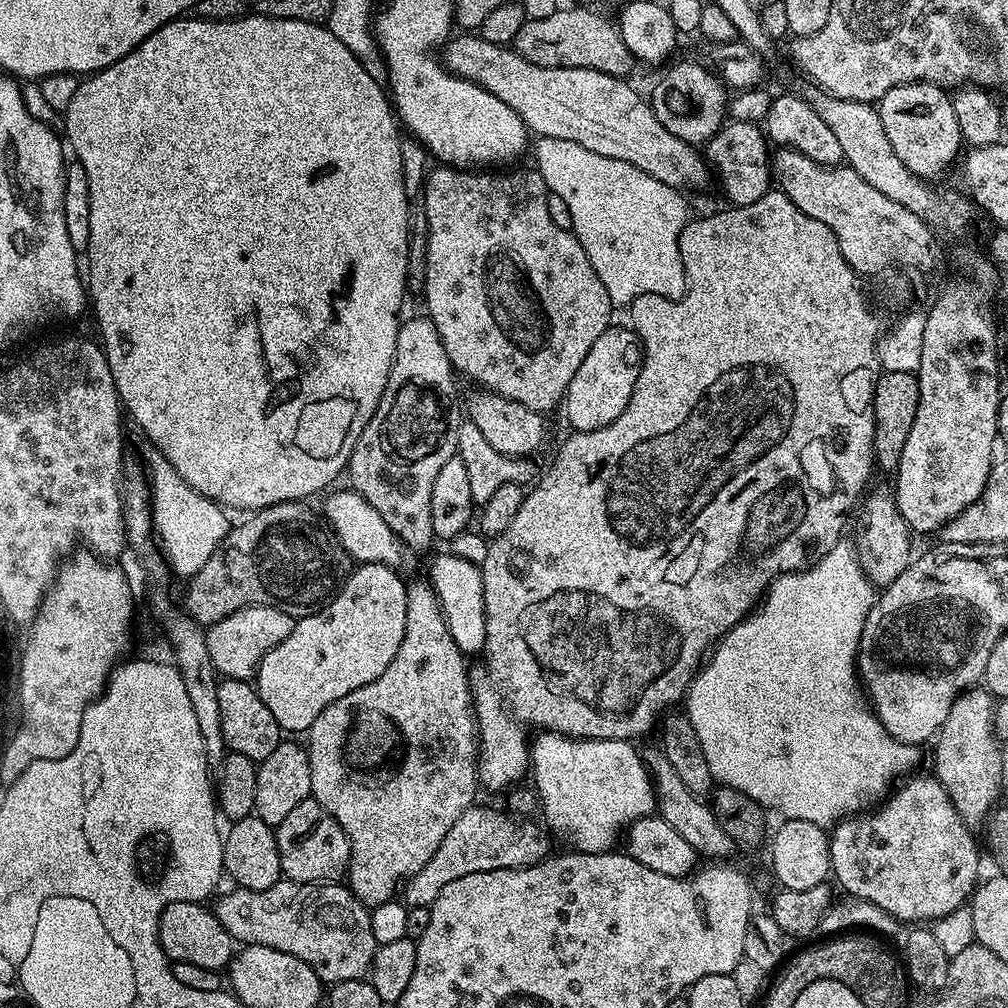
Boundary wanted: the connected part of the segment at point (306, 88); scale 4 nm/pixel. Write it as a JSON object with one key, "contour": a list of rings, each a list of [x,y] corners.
{"contour":[[[245,14],[236,20],[177,18],[171,20],[169,24],[163,24],[158,30],[154,30],[154,34],[147,36],[134,51],[126,53],[121,60],[114,62],[109,68],[91,73],[87,78],[81,79],[78,90],[74,90],[74,98],[70,98],[70,106],[62,113],[62,132],[66,137],[66,144],[71,155],[82,162],[86,170],[86,178],[90,178],[90,242],[86,253],[86,259],[88,259],[86,292],[90,297],[90,312],[96,315],[96,324],[100,327],[99,339],[102,341],[102,347],[108,359],[110,374],[114,374],[114,386],[120,396],[123,411],[127,415],[128,412],[132,415],[137,426],[148,438],[147,443],[159,450],[168,459],[170,466],[174,466],[174,470],[178,470],[178,474],[182,474],[182,478],[186,478],[186,482],[190,482],[190,486],[198,490],[198,494],[215,500],[225,509],[259,510],[287,500],[304,502],[309,499],[307,496],[312,496],[315,492],[323,493],[329,487],[327,484],[339,472],[341,475],[347,469],[354,446],[362,430],[370,422],[386,390],[398,330],[402,323],[400,307],[404,304],[404,298],[406,299],[410,199],[403,186],[402,150],[400,149],[402,128],[392,107],[389,93],[380,82],[366,74],[358,58],[346,46],[342,46],[323,23],[310,20],[283,20],[255,14]]]}

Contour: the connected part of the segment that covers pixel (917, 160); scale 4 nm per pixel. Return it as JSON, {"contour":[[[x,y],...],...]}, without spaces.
{"contour":[[[921,82],[894,86],[878,102],[878,111],[882,130],[886,130],[886,138],[890,138],[894,154],[902,158],[902,166],[915,176],[932,182],[952,163],[957,163],[962,152],[958,118],[954,118],[952,96],[940,85]]]}

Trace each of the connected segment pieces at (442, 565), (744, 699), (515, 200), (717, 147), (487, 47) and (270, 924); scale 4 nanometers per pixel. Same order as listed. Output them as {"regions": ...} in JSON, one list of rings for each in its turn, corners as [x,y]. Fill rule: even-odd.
{"regions":[[[[436,556],[432,560],[432,591],[444,611],[446,626],[465,654],[483,653],[488,615],[484,609],[484,573],[464,556]]],[[[841,538],[826,555],[819,557],[807,570],[787,572],[784,576],[773,580],[772,585],[764,593],[759,607],[741,624],[734,625],[711,649],[706,663],[696,673],[686,693],[686,705],[688,704],[686,715],[694,726],[694,734],[698,734],[698,742],[702,742],[702,754],[706,754],[706,763],[710,766],[713,781],[719,782],[726,788],[742,790],[742,794],[754,798],[754,802],[758,802],[764,809],[772,811],[773,808],[784,820],[814,822],[819,828],[827,829],[859,813],[865,806],[879,801],[897,781],[907,777],[915,769],[912,767],[919,762],[921,749],[915,744],[898,742],[884,729],[862,691],[856,667],[856,654],[860,650],[862,626],[866,626],[866,618],[872,609],[873,599],[874,585],[866,578],[860,560],[856,557],[855,543],[851,539]]],[[[436,166],[427,173],[427,179],[424,182],[422,189],[422,201],[424,200],[424,215],[422,220],[427,224],[428,245],[426,246],[426,268],[425,268],[425,286],[422,293],[422,300],[428,309],[426,315],[428,319],[434,322],[434,326],[438,330],[438,334],[442,338],[442,346],[446,346],[446,354],[450,358],[453,369],[461,377],[469,376],[472,380],[477,380],[477,385],[483,386],[487,391],[497,392],[506,398],[510,398],[514,402],[522,402],[522,406],[530,406],[530,410],[541,414],[548,414],[552,407],[559,405],[563,401],[564,394],[570,386],[570,378],[574,378],[574,374],[578,374],[578,366],[582,366],[582,358],[586,358],[586,354],[590,354],[590,346],[594,346],[594,342],[598,342],[600,335],[609,328],[613,323],[612,311],[614,305],[610,294],[606,294],[606,286],[602,286],[602,278],[598,278],[598,274],[594,274],[594,266],[590,266],[590,258],[586,258],[586,250],[582,250],[582,242],[578,242],[578,238],[571,230],[557,226],[554,218],[550,218],[550,206],[548,205],[548,187],[542,178],[542,174],[538,170],[531,170],[532,172],[508,172],[512,170],[504,170],[501,176],[492,176],[491,171],[488,170],[461,170],[458,168],[449,168],[447,166]]],[[[725,123],[713,134],[706,145],[706,160],[711,171],[720,175],[724,196],[729,205],[741,208],[750,202],[758,202],[770,190],[773,183],[770,167],[770,141],[759,123]],[[708,151],[708,152],[707,152]]],[[[479,34],[453,35],[442,49],[442,63],[448,71],[463,80],[474,82],[479,88],[485,88],[494,98],[506,102],[514,114],[522,118],[529,133],[537,137],[553,136],[555,140],[578,142],[578,146],[586,146],[586,150],[594,150],[594,154],[602,154],[606,158],[618,158],[618,162],[630,162],[630,166],[638,166],[650,178],[658,178],[658,182],[666,182],[666,186],[689,190],[688,188],[704,188],[708,184],[710,168],[705,157],[700,156],[695,147],[682,138],[674,138],[662,122],[652,112],[652,105],[644,100],[628,85],[627,79],[611,76],[589,68],[551,68],[550,66],[534,66],[534,62],[526,62],[511,47],[494,42],[486,42]]],[[[281,878],[270,890],[231,890],[214,905],[218,922],[226,926],[233,941],[241,945],[261,944],[273,947],[274,950],[285,951],[302,959],[317,972],[317,976],[325,985],[361,979],[371,969],[372,959],[377,950],[374,933],[370,930],[370,911],[351,888],[340,882],[327,884],[299,884],[293,880]]]]}

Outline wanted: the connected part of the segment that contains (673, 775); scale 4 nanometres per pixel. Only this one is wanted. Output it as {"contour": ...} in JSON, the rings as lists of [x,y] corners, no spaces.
{"contour":[[[659,747],[643,749],[642,752],[644,764],[648,768],[648,775],[652,777],[652,787],[656,790],[656,812],[666,822],[670,822],[670,826],[674,826],[674,830],[678,830],[678,834],[682,834],[682,838],[686,838],[686,842],[690,842],[690,846],[694,846],[694,850],[704,858],[728,858],[734,845],[732,839],[726,834],[726,830],[722,830],[722,826],[718,826],[716,815],[712,813],[711,807],[701,797],[690,794],[690,790],[686,790],[686,785],[679,780],[674,766],[670,766],[670,762],[666,762],[663,752]]]}

